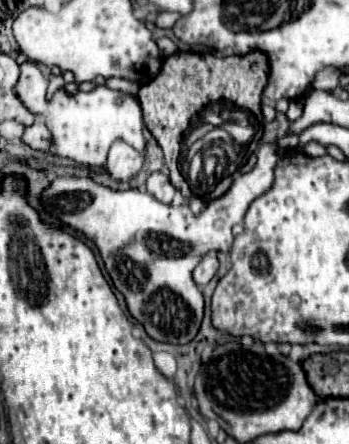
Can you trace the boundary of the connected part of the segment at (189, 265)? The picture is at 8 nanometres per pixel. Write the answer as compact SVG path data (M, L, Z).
M263 144L257 150L257 164L251 172L235 176L231 188L221 196L203 206L199 214L193 214L189 204L173 206L173 204L163 204L157 198L153 198L149 192L141 192L137 188L129 190L111 190L109 186L93 182L89 176L77 178L77 176L59 176L51 182L51 186L43 192L43 198L47 202L47 208L59 222L69 224L75 230L81 230L85 236L89 236L107 266L109 276L113 278L115 288L125 296L127 308L135 320L139 320L147 334L159 342L169 342L169 344L189 344L203 320L203 308L205 308L205 298L197 282L193 280L193 270L201 262L201 258L211 252L211 250L221 250L227 252L233 244L233 234L231 228L239 222L243 222L243 216L249 208L249 204L267 192L273 184L273 168L277 164L277 144Z

